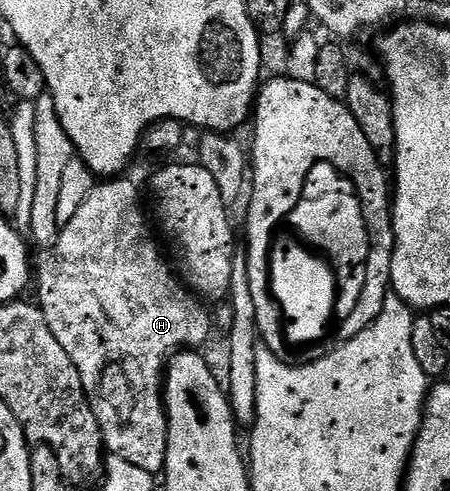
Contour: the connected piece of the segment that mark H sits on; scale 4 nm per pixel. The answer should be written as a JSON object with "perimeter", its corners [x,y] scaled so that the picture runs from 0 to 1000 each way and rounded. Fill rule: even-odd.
{"perimeter":[[[242,363],[231,371],[209,373],[202,395],[184,403],[184,420],[167,428],[158,452],[138,462],[131,493],[98,515],[91,540],[78,546],[78,587],[82,578],[80,617],[91,629],[96,648],[104,648],[104,664],[113,664],[113,680],[131,688],[131,705],[158,721],[158,737],[167,737],[167,754],[176,754],[176,770],[184,778],[184,794],[202,819],[202,835],[220,859],[220,876],[233,894],[236,914],[249,927],[273,933],[273,941],[291,941],[291,949],[309,949],[309,957],[327,957],[342,965],[367,959],[373,916],[373,851],[369,847],[367,809],[362,804],[362,760],[376,735],[404,713],[438,713],[464,699],[478,676],[478,652],[453,627],[458,621],[404,572],[396,556],[376,548],[367,521],[353,499],[340,491],[340,473],[331,466],[331,448],[322,442],[322,424],[313,418],[313,391],[278,363]]]}

